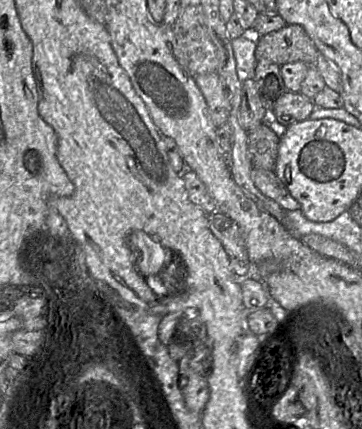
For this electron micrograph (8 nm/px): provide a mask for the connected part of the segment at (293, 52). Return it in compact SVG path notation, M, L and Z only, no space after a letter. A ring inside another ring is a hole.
M287 24L280 30L262 35L255 50L257 61L279 66L292 62L313 65L318 53L304 28L298 24Z

